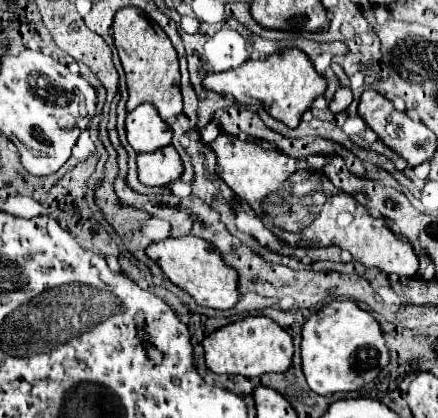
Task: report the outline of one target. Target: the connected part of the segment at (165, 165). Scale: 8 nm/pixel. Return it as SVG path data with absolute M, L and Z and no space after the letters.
M173 145L155 153L143 153L137 157L139 181L149 187L165 187L183 175L183 163Z

